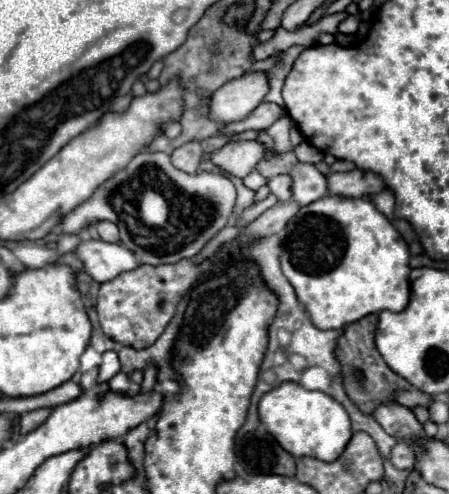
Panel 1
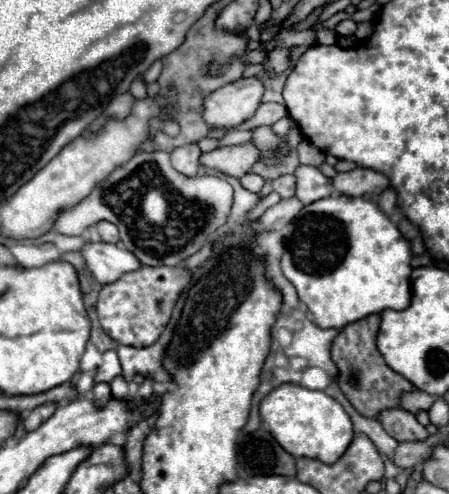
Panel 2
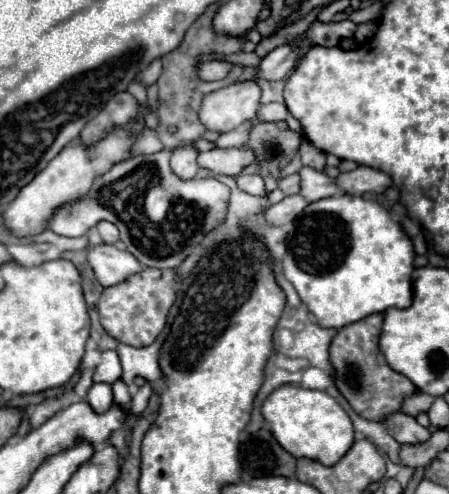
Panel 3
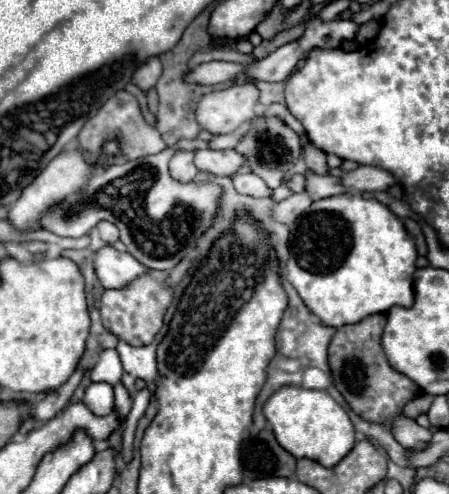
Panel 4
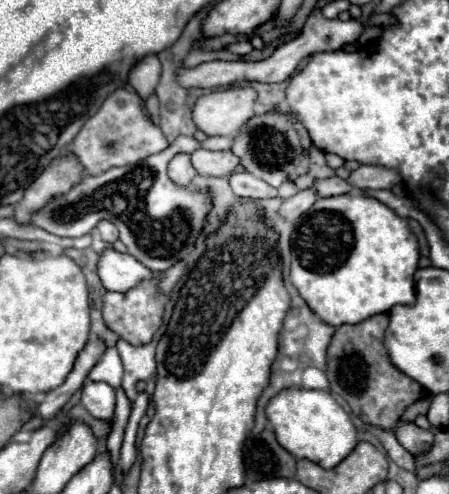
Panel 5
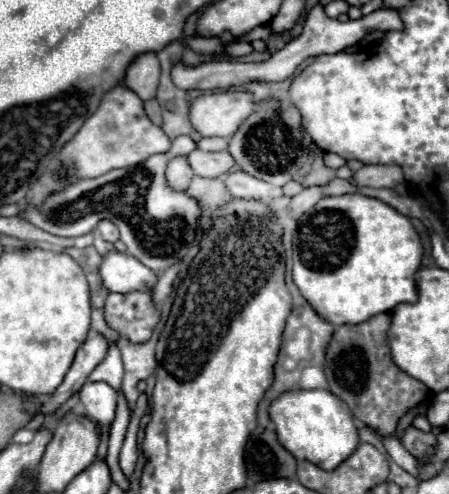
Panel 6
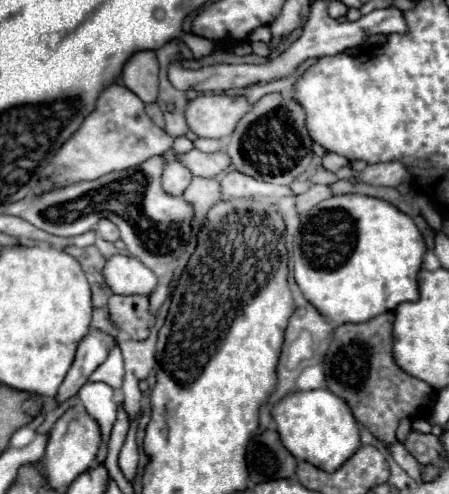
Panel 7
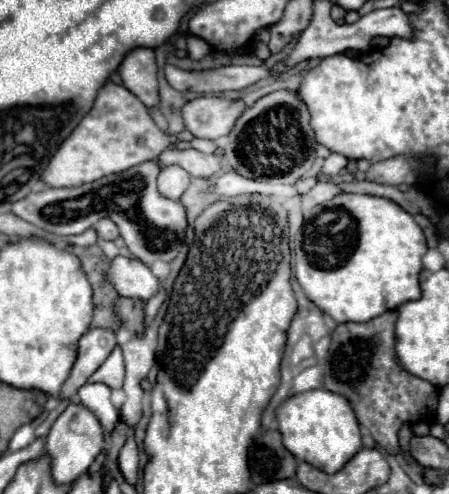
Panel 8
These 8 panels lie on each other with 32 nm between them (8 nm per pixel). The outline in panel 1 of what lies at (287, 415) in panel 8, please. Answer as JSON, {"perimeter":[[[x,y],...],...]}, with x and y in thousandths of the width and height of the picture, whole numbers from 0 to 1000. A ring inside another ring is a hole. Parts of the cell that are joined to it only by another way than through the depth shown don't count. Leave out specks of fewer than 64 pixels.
{"perimeter":[[[633,773],[588,798],[575,818],[575,834],[597,874],[655,927],[695,923],[722,935],[739,935],[766,915],[775,891],[784,887],[780,846],[762,818],[753,818],[722,794],[682,789],[659,773]]]}

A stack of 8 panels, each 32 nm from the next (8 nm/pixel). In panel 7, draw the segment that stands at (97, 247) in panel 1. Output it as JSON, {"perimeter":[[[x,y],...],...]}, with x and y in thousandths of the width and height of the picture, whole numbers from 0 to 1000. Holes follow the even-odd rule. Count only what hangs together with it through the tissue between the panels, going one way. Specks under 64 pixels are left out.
{"perimeter":[[[272,514],[241,522],[232,543],[232,563],[236,563],[236,575],[258,595],[272,595],[272,599],[307,595],[330,603],[352,579],[352,563],[330,538],[312,534],[312,526],[294,518],[272,518]]]}

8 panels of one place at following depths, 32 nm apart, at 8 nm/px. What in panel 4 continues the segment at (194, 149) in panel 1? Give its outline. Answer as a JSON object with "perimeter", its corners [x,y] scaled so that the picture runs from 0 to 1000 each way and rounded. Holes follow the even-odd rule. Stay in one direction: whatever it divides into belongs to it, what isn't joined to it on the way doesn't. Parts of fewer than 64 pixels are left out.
{"perimeter":[[[392,308],[379,324],[379,356],[396,368],[428,368],[437,348],[437,336],[428,328],[432,308]]]}

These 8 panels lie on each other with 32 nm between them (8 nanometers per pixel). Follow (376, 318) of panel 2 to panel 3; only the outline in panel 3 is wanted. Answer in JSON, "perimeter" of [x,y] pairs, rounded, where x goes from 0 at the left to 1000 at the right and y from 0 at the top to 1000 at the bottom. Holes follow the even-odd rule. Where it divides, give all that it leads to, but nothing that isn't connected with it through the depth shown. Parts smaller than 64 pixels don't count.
{"perimeter":[[[829,636],[811,648],[757,664],[735,696],[735,733],[744,741],[748,785],[775,810],[775,818],[788,826],[793,838],[833,854],[855,854],[869,838],[891,834],[895,814],[904,810],[904,802],[913,802],[913,789],[918,798],[927,794],[927,781],[904,761],[878,753],[864,741],[846,709],[842,709],[842,794],[837,794],[837,700],[851,672],[851,656],[855,640]]]}

